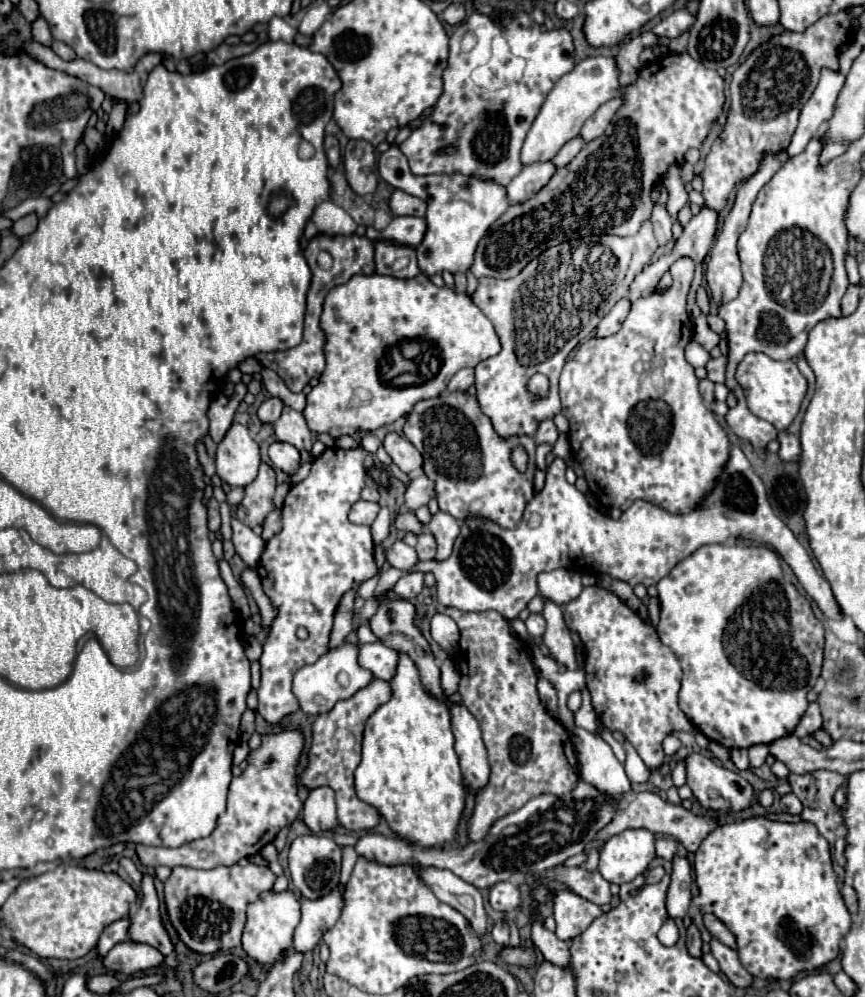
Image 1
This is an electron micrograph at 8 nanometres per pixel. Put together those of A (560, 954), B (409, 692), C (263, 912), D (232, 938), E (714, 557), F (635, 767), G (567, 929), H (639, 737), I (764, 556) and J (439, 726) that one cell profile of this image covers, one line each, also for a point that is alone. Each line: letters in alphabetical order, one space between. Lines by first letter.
A
B J
C
D
E I
F
G
H

